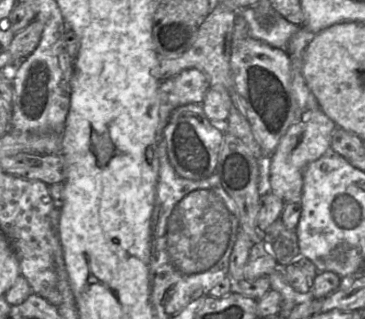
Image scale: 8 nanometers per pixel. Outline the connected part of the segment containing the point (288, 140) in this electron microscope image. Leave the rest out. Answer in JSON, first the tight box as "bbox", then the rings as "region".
{"bbox":[269,108,336,202],"region":[[[320,108],[302,113],[300,119],[289,127],[275,151],[269,156],[269,191],[284,202],[301,199],[304,170],[308,164],[331,150],[331,137],[335,128],[336,124]]]}

